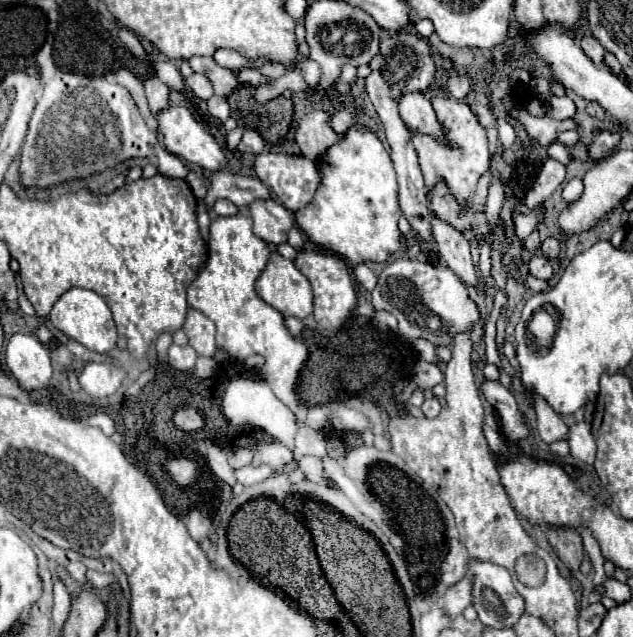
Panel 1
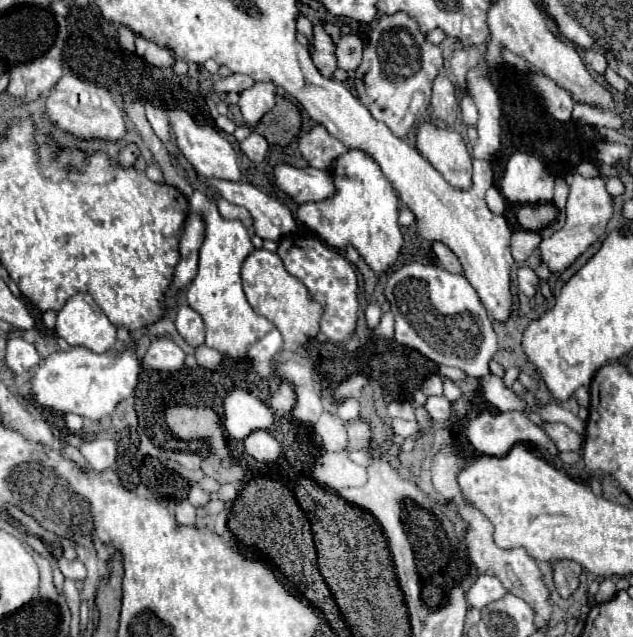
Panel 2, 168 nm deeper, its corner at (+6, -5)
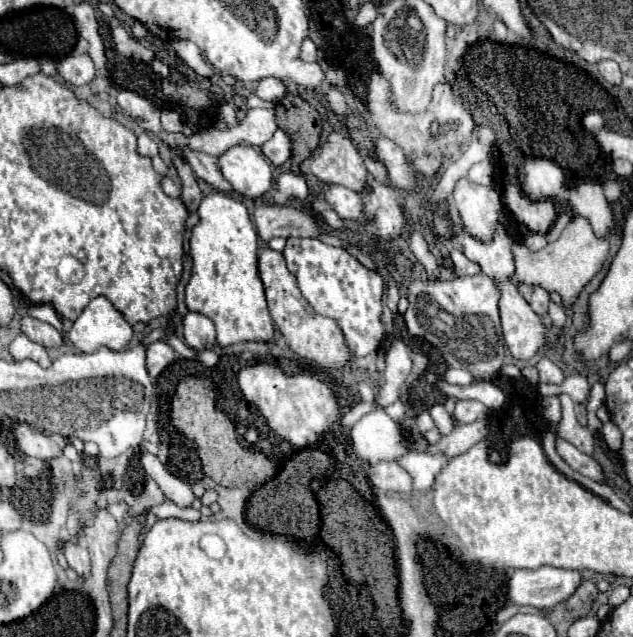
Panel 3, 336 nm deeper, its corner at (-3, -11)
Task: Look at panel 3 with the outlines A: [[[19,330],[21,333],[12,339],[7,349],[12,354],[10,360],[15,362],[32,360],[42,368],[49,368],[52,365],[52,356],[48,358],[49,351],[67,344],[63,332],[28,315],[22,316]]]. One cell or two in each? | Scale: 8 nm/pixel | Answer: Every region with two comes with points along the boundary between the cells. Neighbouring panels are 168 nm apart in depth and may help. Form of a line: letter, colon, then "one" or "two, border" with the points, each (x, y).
A: two, border (20, 333), (24, 333), (33, 341), (49, 350)

